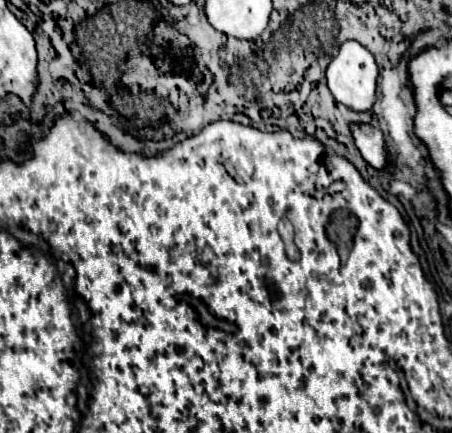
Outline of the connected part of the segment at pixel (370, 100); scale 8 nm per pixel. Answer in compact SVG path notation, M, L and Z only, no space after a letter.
M345 41L339 49L339 55L327 67L327 85L333 93L333 97L339 103L343 103L345 107L359 111L359 113L373 109L373 105L377 101L377 95L375 95L377 79L379 79L379 65L377 65L375 57L371 55L371 51L367 51L357 41Z

